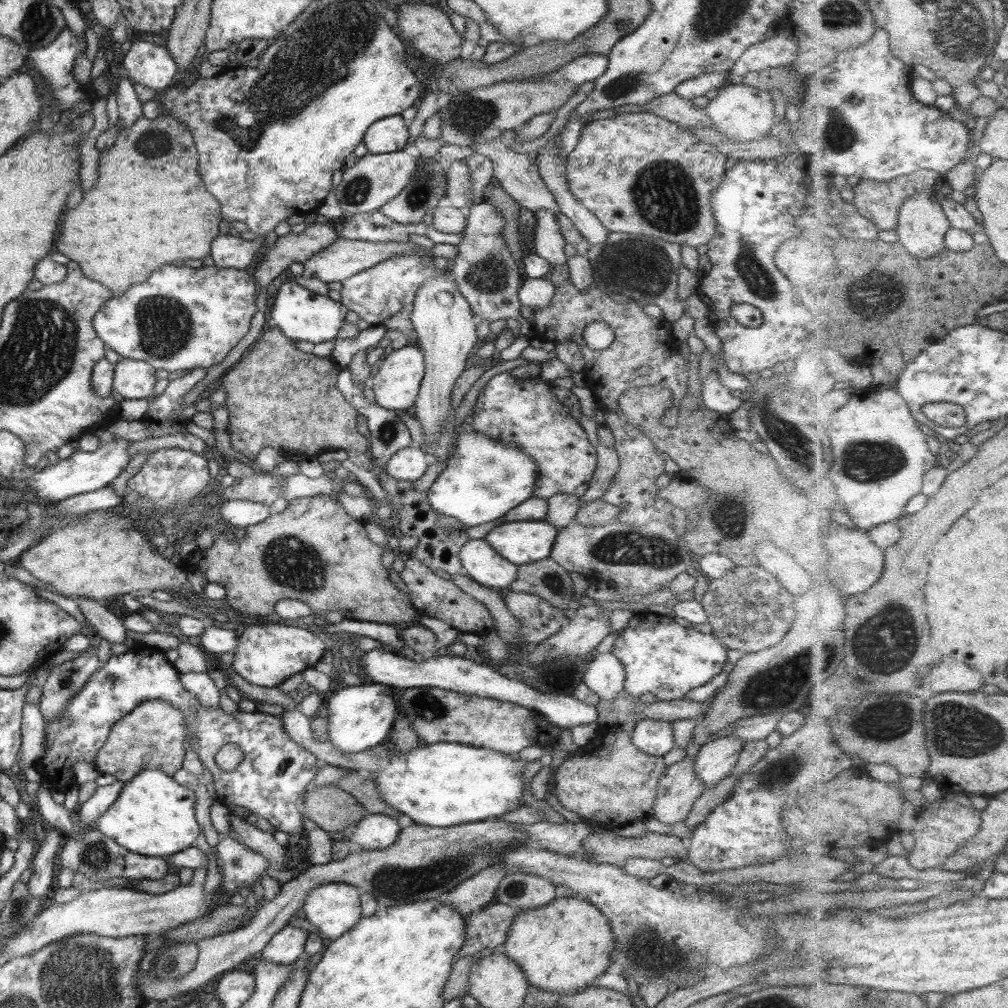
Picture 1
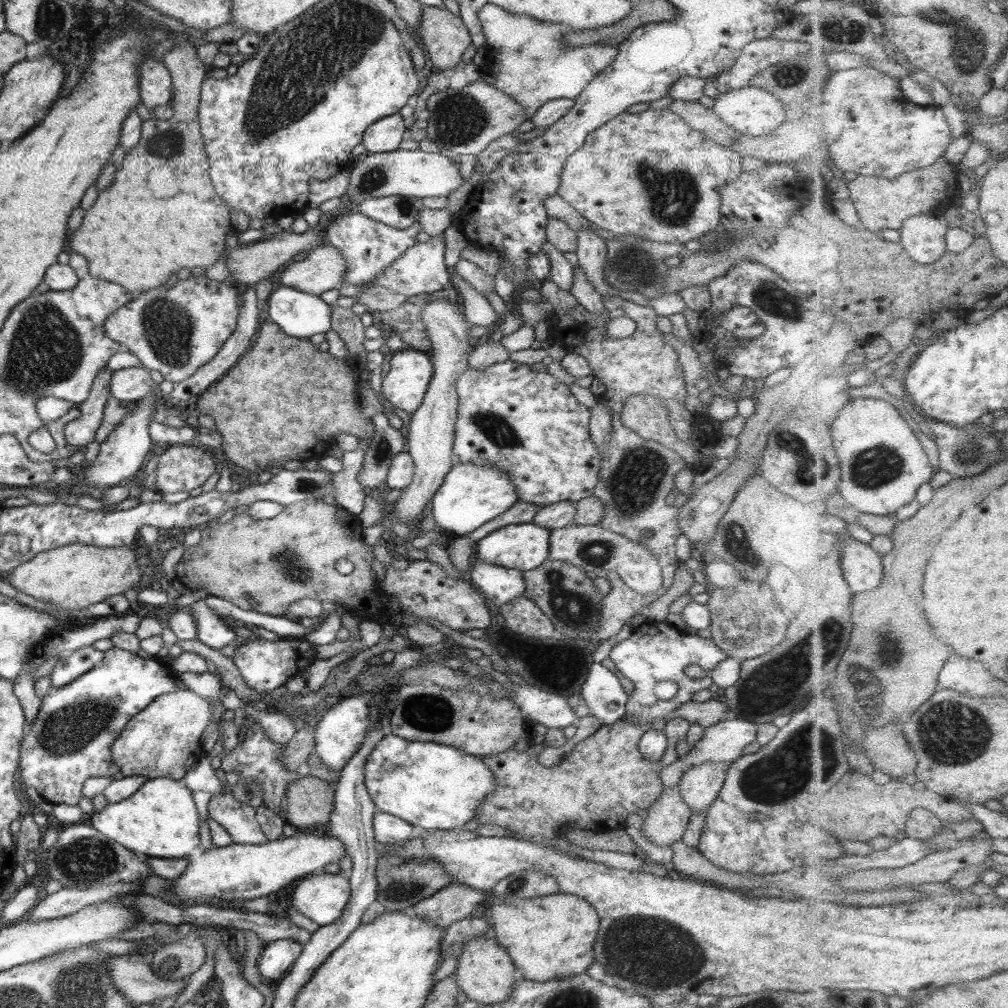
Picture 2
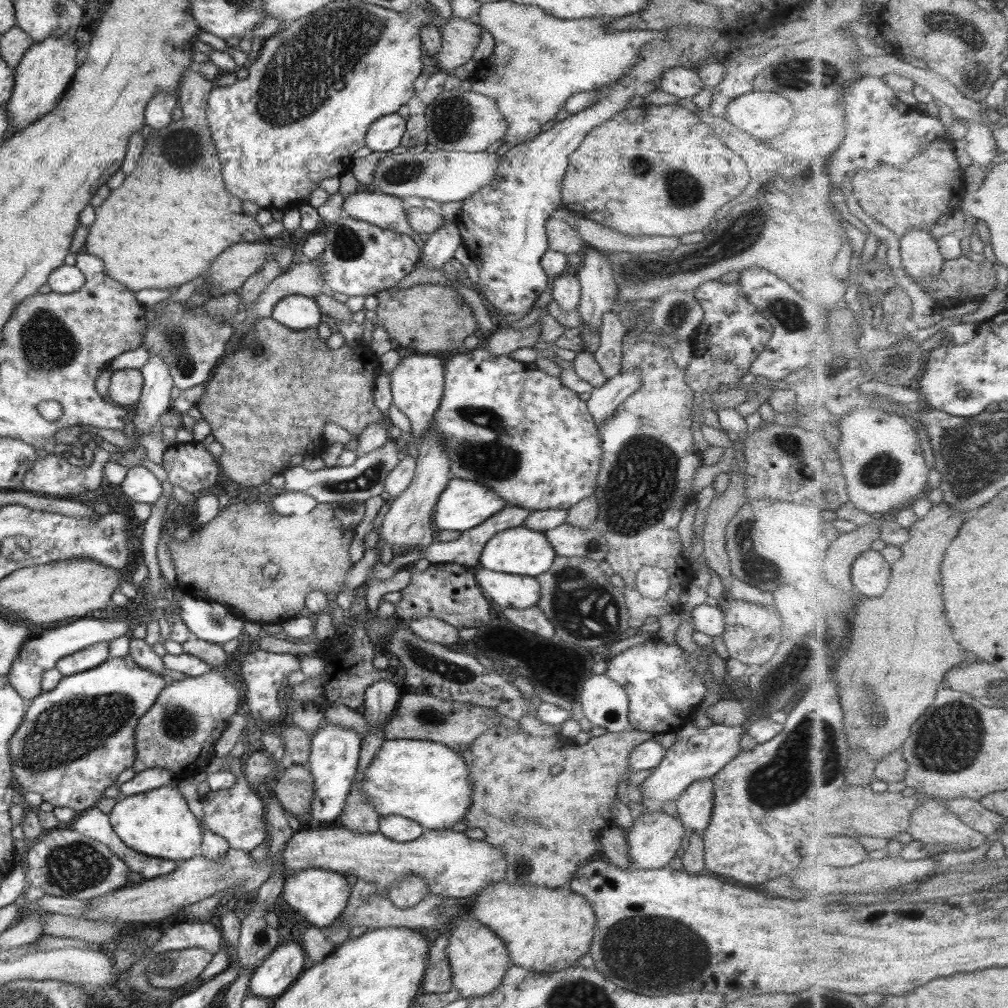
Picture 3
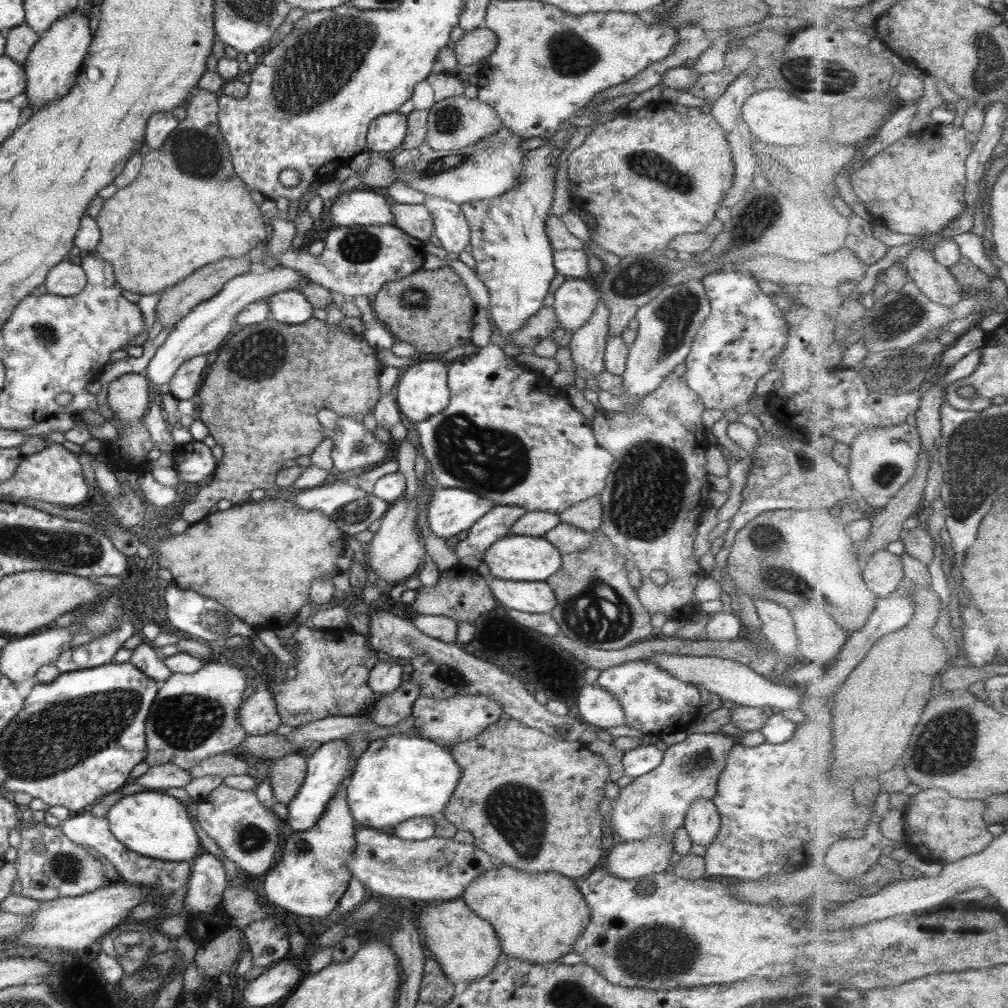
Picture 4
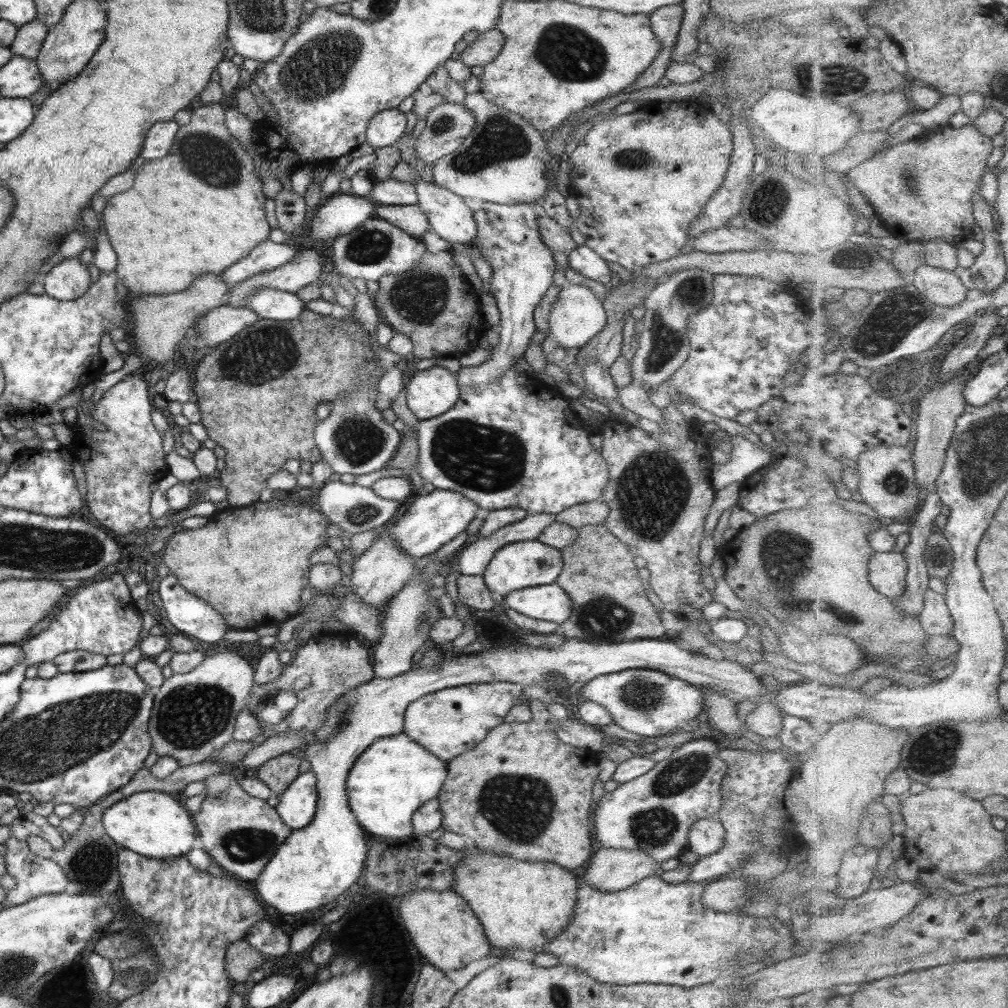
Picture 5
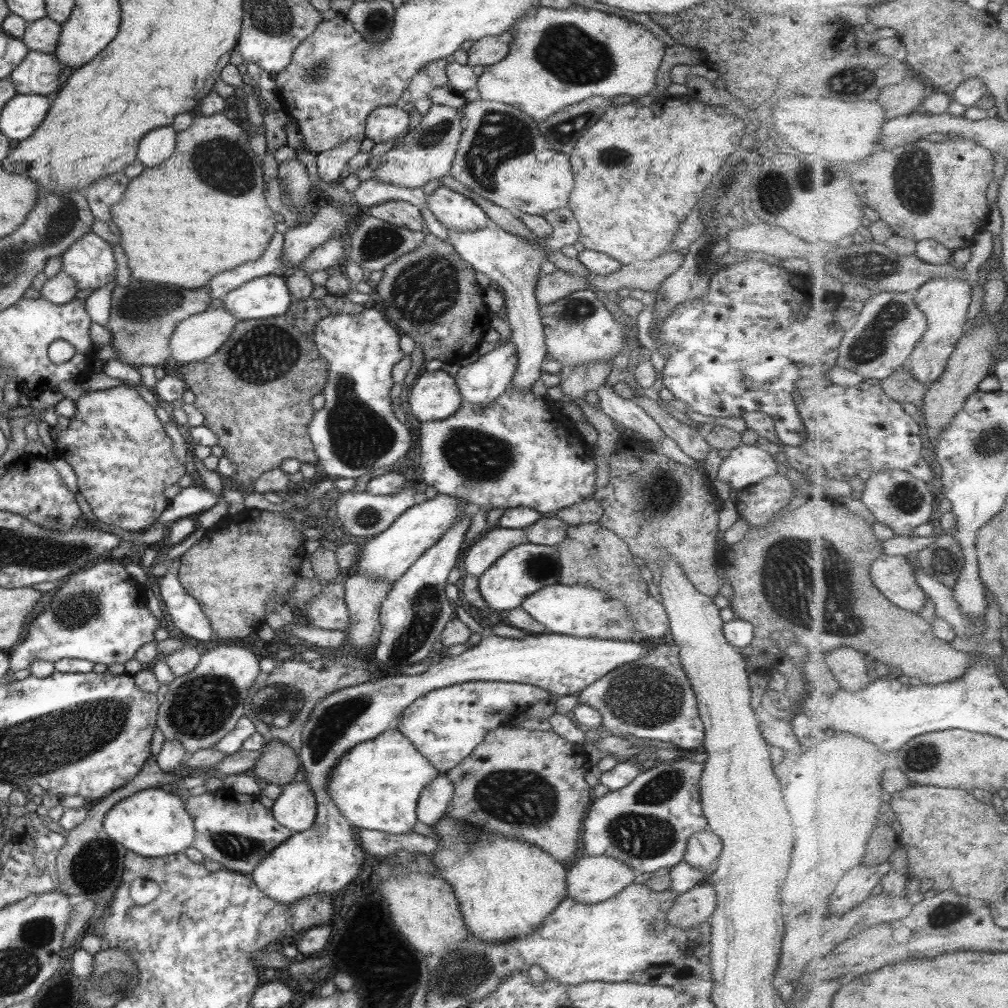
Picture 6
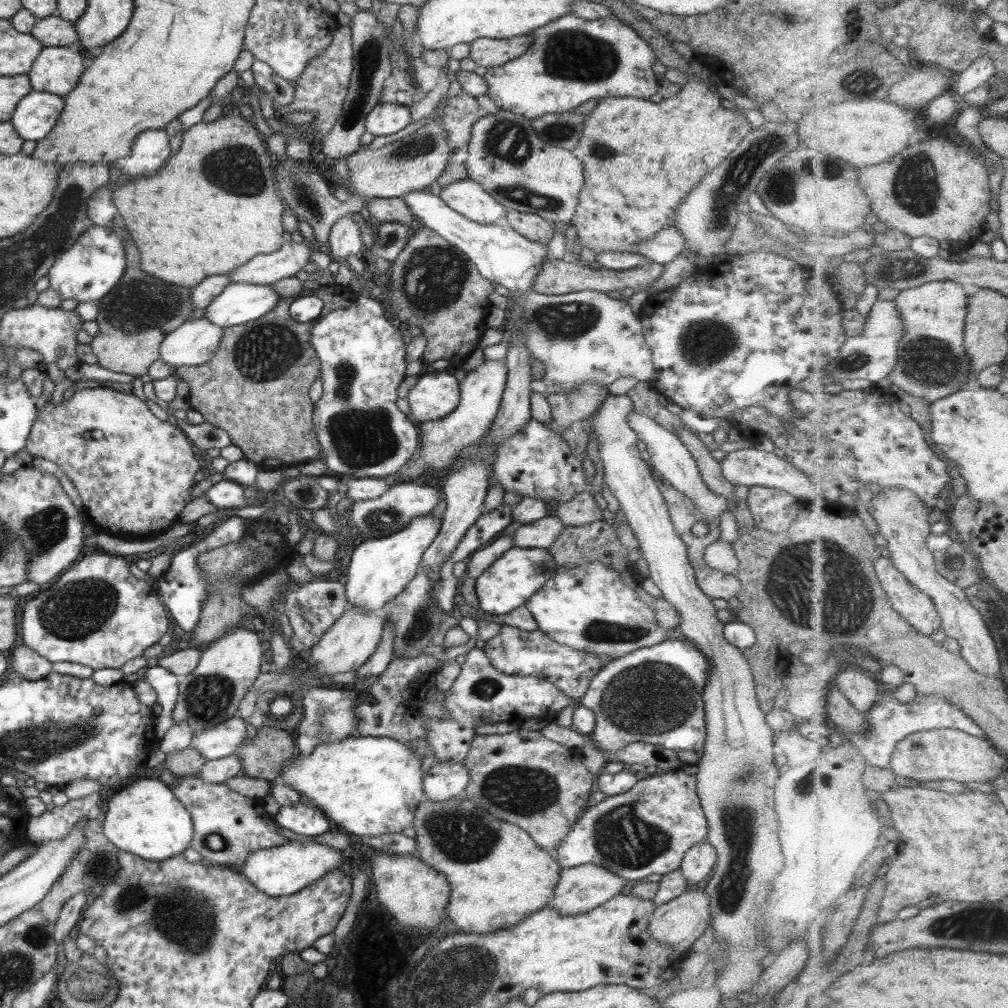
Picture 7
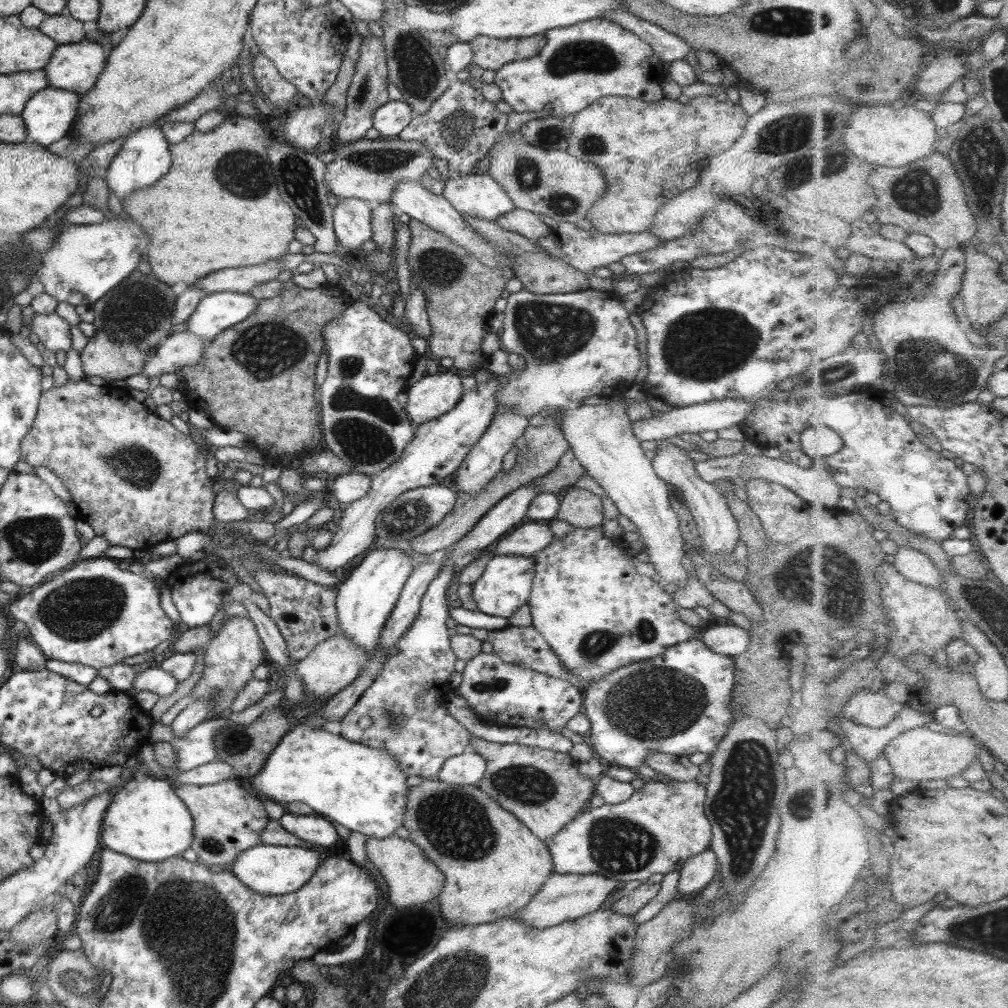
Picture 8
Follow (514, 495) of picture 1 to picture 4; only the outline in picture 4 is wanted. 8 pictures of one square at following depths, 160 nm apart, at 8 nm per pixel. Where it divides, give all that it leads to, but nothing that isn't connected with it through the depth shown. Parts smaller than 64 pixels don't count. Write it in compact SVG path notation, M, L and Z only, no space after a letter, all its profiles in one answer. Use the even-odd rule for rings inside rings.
M437 487L429 498L426 519L431 532L441 539L467 530L494 507L490 500L459 488Z

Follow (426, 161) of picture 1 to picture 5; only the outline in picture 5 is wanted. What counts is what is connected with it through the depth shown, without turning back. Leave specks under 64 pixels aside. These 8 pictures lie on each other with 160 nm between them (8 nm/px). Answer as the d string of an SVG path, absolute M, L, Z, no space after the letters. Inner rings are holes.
M349 193L333 194L326 203L315 210L315 216L311 217L309 237L326 241L328 238L337 238L351 232L361 226L370 217L375 218L375 204L367 197L351 195Z

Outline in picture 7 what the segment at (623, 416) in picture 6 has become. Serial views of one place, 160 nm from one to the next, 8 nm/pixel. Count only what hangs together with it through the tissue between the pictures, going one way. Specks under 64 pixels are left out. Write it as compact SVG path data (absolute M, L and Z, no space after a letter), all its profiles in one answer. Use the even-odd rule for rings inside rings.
M634 411L627 414L627 427L635 433L637 440L646 445L646 451L650 459L648 466L651 471L664 481L667 481L677 492L681 492L683 496L693 501L694 507L699 509L704 515L718 521L722 511L726 509L725 500L717 495L713 495L703 485L695 461L693 461L693 458L689 455L681 441L677 439L677 436L653 422L651 418Z

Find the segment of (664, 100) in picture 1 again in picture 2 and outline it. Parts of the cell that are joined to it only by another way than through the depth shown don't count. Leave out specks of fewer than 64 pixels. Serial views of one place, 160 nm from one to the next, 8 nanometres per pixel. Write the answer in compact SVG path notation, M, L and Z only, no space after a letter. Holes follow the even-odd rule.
M671 99L667 110L675 113L689 128L704 134L715 144L726 146L731 144L738 136L730 126L727 126L713 111L698 101L682 101Z

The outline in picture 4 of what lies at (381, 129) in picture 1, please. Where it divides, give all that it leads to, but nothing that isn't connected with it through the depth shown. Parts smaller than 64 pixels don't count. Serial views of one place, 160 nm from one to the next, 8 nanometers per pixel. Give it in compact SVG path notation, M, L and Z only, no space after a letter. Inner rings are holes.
M397 111L374 118L366 134L366 150L389 152L400 146L405 136L406 115Z

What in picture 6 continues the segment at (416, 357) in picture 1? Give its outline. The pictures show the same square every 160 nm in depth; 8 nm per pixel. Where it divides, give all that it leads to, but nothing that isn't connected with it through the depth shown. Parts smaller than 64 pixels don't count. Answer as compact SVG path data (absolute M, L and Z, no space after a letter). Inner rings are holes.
M441 369L417 375L409 386L408 409L419 423L445 420L461 403L454 378Z

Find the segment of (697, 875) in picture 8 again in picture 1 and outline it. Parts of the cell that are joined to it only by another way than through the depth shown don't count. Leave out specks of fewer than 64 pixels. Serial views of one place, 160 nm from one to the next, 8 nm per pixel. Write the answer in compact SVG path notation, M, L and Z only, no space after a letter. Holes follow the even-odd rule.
M726 735L700 745L694 758L694 771L704 790L729 776L743 744L739 737Z

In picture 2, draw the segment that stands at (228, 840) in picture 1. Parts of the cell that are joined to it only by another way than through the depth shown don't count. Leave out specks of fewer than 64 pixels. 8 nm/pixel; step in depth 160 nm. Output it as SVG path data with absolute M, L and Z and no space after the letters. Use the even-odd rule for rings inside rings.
M299 830L289 837L280 836L263 844L235 844L232 842L227 846L209 848L203 854L200 860L190 861L189 869L184 870L182 875L171 883L172 886L169 891L175 893L181 904L198 904L200 900L207 901L211 898L218 898L223 901L235 899L245 901L267 897L285 887L287 883L292 882L295 878L322 872L325 864L337 863L344 855L344 848L326 830L321 836L312 835L306 830Z

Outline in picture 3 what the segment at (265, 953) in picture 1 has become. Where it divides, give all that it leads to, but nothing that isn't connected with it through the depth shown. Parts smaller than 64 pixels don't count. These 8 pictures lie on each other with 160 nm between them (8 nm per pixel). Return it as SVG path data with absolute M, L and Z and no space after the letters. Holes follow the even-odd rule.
M297 943L276 946L265 961L254 969L248 994L263 998L283 994L306 968L305 963L303 949Z

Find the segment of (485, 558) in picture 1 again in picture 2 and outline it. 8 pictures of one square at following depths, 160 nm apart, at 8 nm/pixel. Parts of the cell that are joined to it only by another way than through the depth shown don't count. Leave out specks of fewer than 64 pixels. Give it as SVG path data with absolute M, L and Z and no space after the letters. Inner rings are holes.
M477 559L473 562L469 578L493 610L521 595L524 589L522 571L485 564Z

